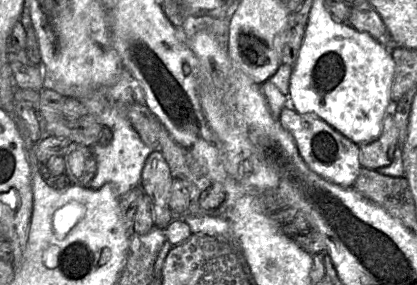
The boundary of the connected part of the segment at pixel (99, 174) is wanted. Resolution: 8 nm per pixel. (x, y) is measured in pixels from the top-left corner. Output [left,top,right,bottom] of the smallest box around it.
[76,69,152,196]

